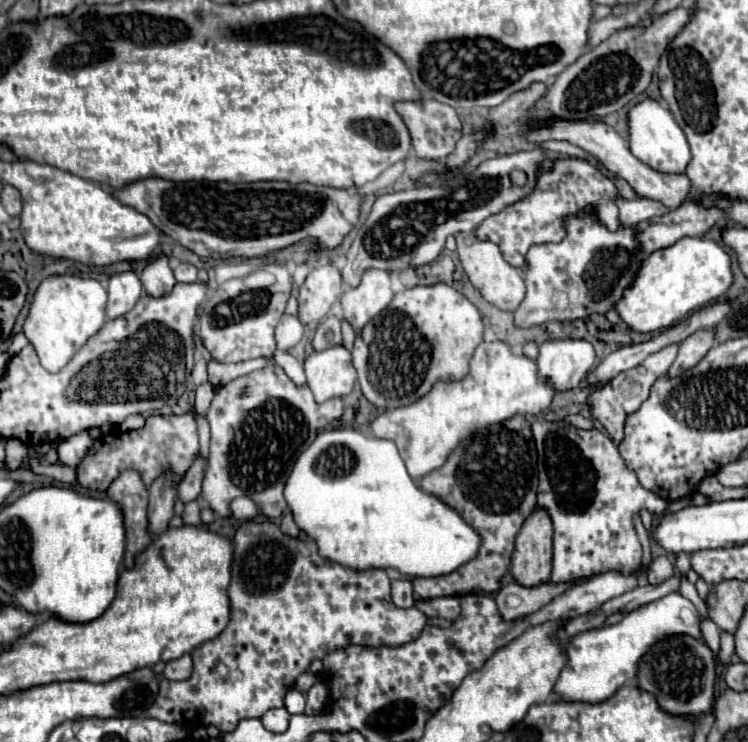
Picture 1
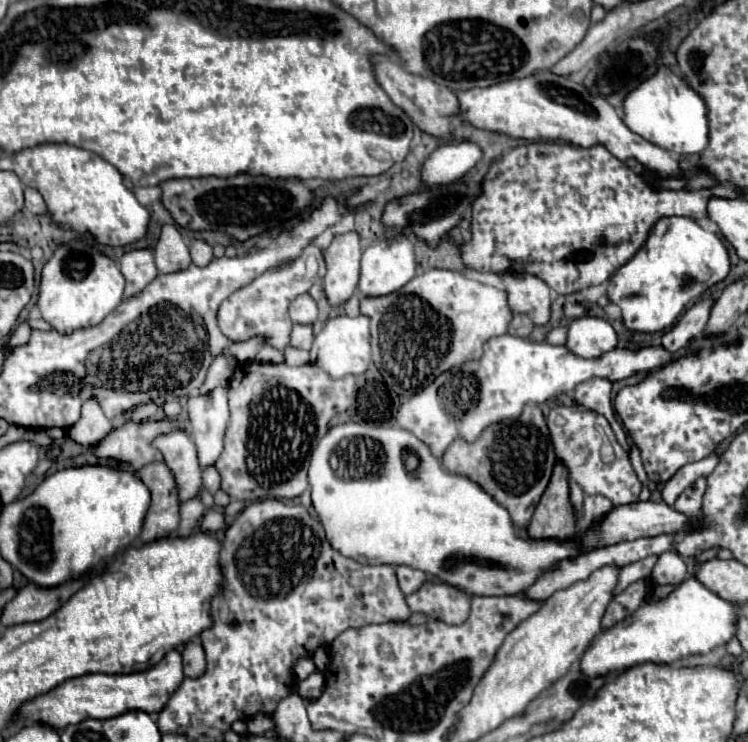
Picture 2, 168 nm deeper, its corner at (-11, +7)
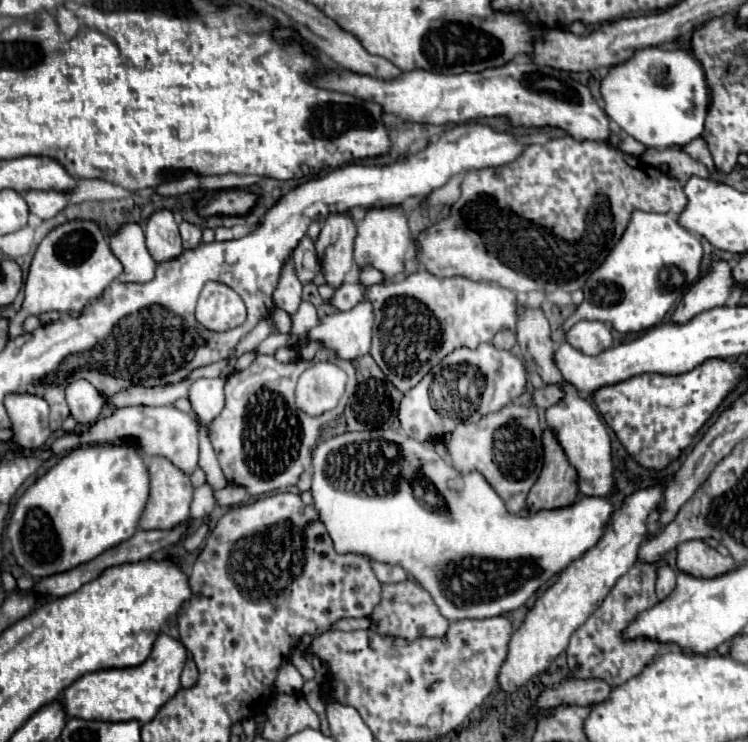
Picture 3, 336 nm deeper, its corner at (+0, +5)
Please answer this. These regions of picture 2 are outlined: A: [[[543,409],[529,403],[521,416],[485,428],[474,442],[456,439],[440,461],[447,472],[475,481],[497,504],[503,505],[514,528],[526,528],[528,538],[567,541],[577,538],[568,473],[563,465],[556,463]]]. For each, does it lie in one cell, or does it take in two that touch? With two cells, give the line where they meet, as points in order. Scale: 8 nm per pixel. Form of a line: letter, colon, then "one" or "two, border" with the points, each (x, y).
A: two, border (555, 462), (549, 481), (534, 507), (534, 512), (527, 528)

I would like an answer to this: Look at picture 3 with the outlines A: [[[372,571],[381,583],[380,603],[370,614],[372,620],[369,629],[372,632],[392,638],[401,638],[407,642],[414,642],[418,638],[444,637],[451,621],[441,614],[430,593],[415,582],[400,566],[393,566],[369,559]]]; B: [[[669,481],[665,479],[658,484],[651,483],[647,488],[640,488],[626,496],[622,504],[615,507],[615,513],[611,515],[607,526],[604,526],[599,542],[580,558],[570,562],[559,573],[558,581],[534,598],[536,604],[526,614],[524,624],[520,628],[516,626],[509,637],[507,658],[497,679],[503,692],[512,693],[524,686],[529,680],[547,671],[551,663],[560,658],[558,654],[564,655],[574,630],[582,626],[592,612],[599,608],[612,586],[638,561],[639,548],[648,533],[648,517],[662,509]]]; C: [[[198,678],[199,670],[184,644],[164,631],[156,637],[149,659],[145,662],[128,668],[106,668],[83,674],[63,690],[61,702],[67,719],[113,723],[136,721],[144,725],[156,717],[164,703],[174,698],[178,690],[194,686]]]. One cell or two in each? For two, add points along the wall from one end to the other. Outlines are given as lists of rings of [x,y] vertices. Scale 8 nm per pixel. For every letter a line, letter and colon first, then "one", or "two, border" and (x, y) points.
A: two, border (409, 578), (401, 581), (381, 583)
B: one
C: two, border (189, 655), (180, 673), (181, 687)

